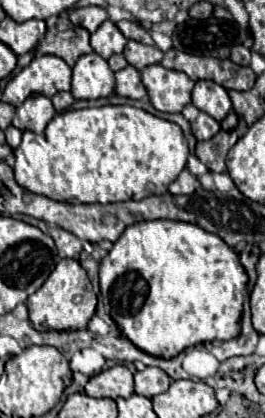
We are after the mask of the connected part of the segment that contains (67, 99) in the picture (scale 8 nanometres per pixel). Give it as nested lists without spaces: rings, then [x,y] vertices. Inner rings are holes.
[[[56,93],[56,95],[52,97],[52,105],[54,105],[54,109],[56,109],[58,113],[60,113],[60,111],[66,111],[72,103],[74,103],[72,93]]]

